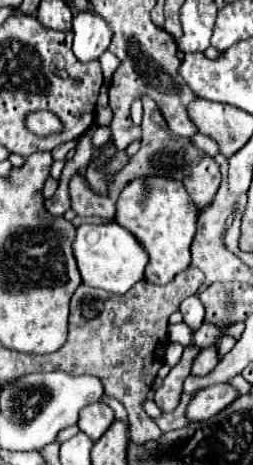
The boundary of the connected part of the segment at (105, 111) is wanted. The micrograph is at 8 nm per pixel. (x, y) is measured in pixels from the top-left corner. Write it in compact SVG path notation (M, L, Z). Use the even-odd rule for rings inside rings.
M109 106L106 107L97 107L96 108L96 119L95 123L98 126L108 126L110 125L112 118L113 118L113 112Z

